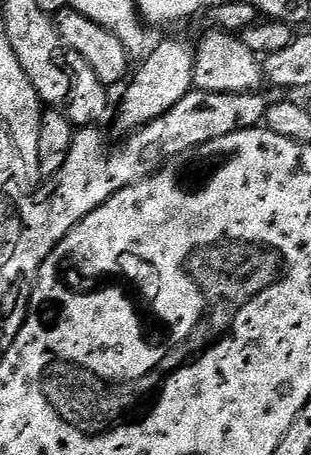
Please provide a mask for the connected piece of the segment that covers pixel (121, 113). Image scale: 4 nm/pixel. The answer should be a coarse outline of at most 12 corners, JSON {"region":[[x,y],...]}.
{"region":[[166,40],[143,59],[116,114],[134,133],[194,88],[195,49]]}

